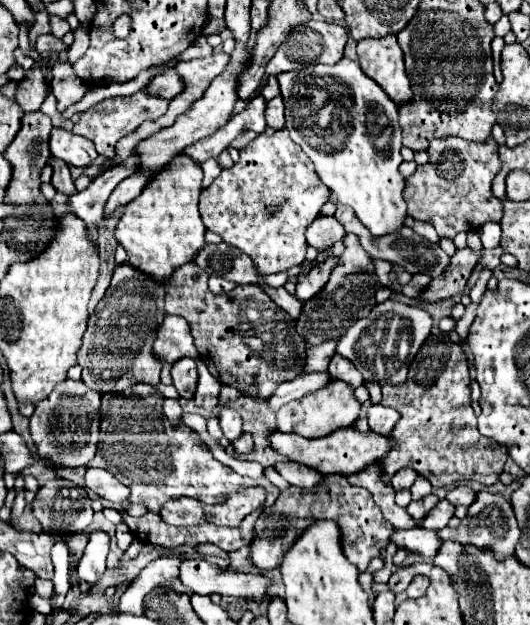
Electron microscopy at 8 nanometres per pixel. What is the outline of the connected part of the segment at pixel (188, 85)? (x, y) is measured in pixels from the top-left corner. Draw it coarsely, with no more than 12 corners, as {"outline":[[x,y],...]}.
{"outline":[[230,55],[180,61],[174,67],[184,91],[170,101],[162,129],[208,89]]}

